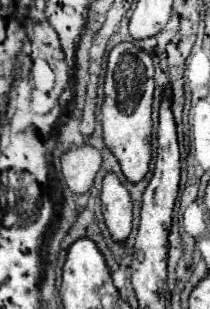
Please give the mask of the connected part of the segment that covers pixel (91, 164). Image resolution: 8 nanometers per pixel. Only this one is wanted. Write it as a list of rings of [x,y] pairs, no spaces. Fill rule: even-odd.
[[[90,145],[76,147],[62,155],[62,173],[72,193],[88,193],[98,169],[102,167],[102,153]]]

